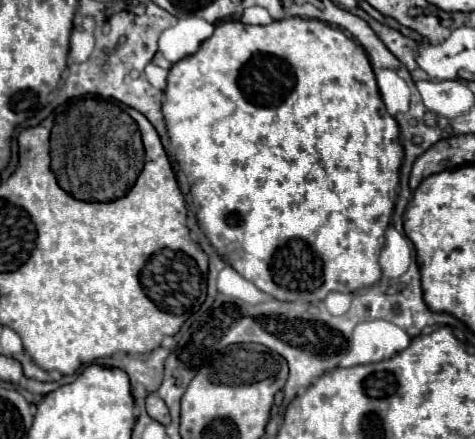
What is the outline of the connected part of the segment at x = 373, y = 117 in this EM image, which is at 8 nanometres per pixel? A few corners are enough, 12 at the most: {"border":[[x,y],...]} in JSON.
{"border":[[321,20],[219,22],[163,116],[283,302],[381,280],[403,146]]}

